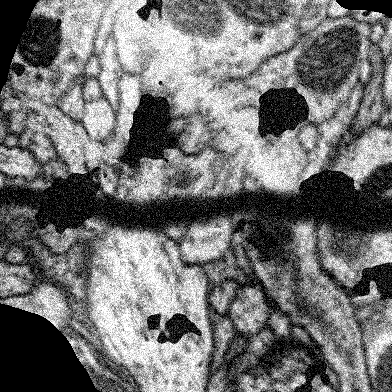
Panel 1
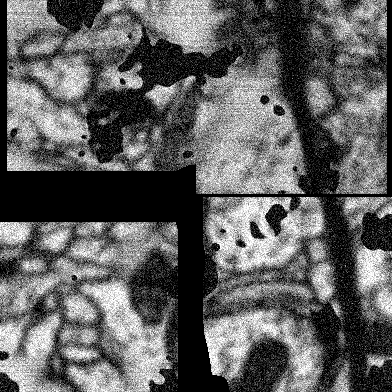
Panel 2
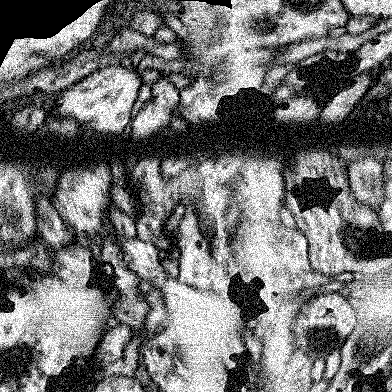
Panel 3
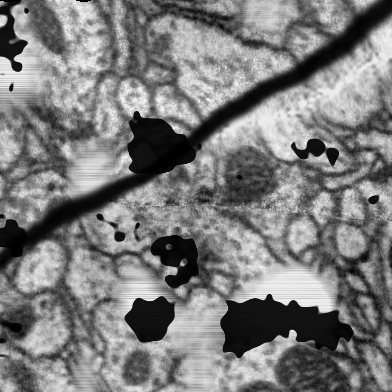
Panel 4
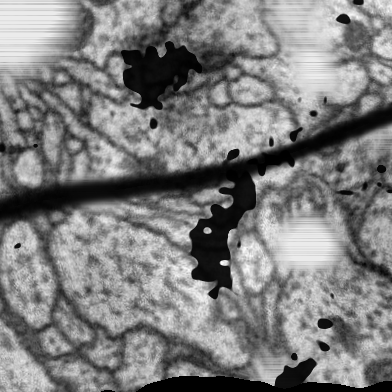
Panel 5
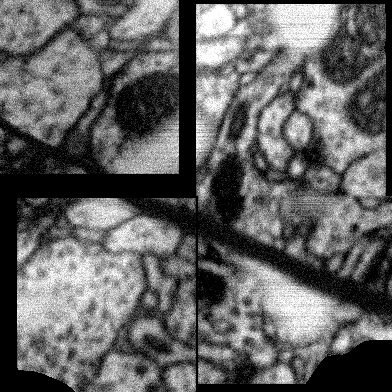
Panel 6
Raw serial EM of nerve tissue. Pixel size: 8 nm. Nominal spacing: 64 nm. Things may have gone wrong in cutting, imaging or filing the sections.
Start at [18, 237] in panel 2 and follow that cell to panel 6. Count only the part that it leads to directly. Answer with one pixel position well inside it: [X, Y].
[216, 23]

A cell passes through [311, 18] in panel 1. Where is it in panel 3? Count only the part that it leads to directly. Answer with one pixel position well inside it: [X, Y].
[366, 183]

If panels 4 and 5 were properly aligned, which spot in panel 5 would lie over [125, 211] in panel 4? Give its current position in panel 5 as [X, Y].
[250, 149]

